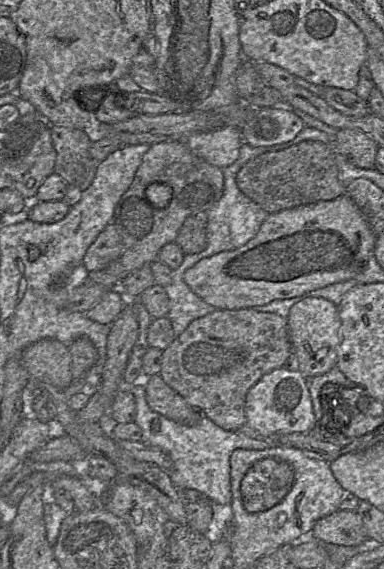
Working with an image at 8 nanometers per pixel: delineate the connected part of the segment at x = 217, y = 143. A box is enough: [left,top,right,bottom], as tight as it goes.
[184,127,243,169]

